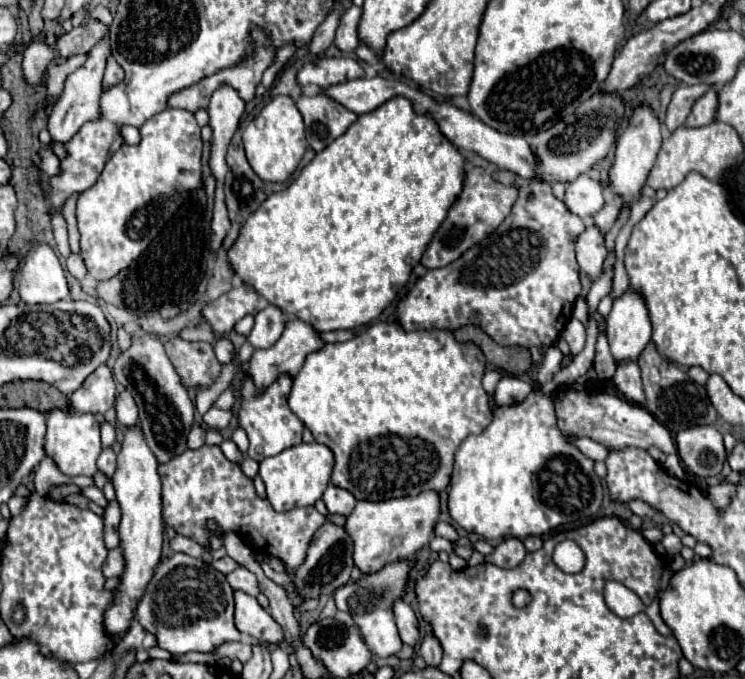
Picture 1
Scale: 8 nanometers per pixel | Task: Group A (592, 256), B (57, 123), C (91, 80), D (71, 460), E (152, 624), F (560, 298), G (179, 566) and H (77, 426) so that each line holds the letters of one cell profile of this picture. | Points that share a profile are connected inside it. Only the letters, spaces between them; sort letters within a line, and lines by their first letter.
A
B C
D H
E G
F

